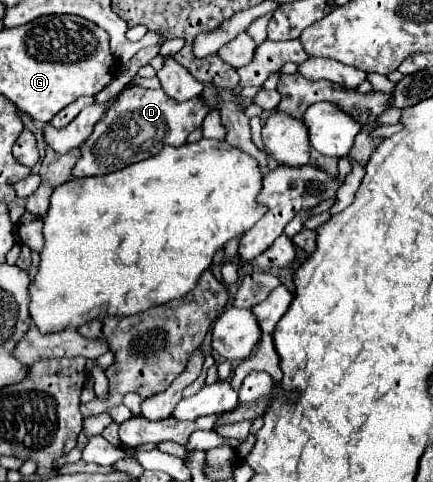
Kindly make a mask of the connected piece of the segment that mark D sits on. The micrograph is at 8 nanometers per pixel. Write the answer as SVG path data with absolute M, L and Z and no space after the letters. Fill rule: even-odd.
M143 87L127 89L121 93L119 101L109 109L105 119L95 125L85 145L79 147L83 155L77 161L73 175L75 177L107 175L131 163L157 155L163 149L163 145L179 147L185 143L191 131L201 127L209 111L211 109L205 103L201 103L201 97L193 97L189 101L179 103L167 97L163 89L143 89Z

